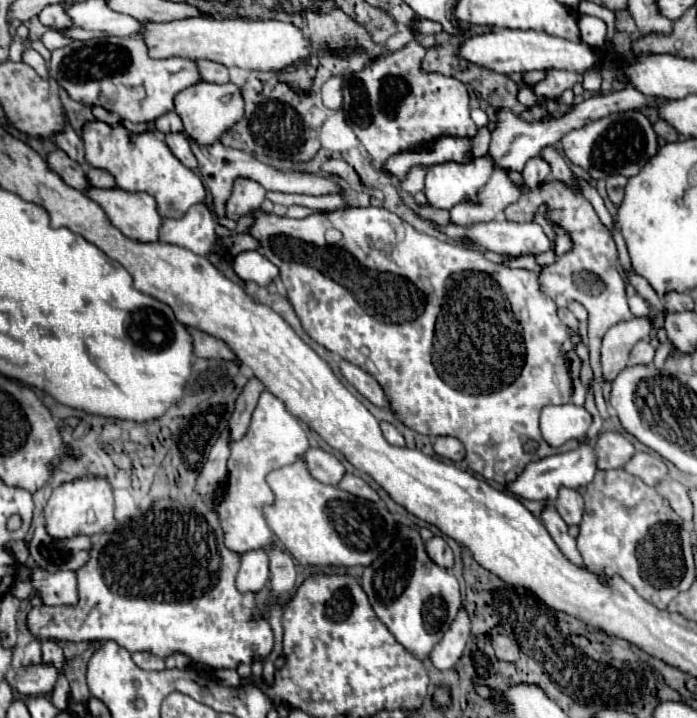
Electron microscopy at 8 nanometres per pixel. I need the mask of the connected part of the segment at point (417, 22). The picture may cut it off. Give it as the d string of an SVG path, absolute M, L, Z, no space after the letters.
M413 17L411 27L413 27L417 33L421 33L421 35L437 35L437 33L439 33L439 29L443 29L437 21L421 19L421 17Z

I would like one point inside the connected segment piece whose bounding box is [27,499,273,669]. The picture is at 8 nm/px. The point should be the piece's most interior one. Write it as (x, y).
(137, 589)

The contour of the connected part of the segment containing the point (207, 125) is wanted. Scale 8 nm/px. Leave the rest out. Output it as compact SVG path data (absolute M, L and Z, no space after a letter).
M199 81L175 95L175 113L181 117L185 133L191 139L201 145L209 145L217 141L229 127L233 127L235 121L239 121L243 115L243 99L239 97L239 87L233 83L215 85Z

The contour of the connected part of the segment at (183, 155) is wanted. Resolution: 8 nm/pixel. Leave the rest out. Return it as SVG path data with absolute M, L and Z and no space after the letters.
M169 133L165 135L165 143L167 147L171 149L171 153L189 169L197 169L197 159L195 155L191 153L189 149L189 143L187 143L187 137L183 133Z

